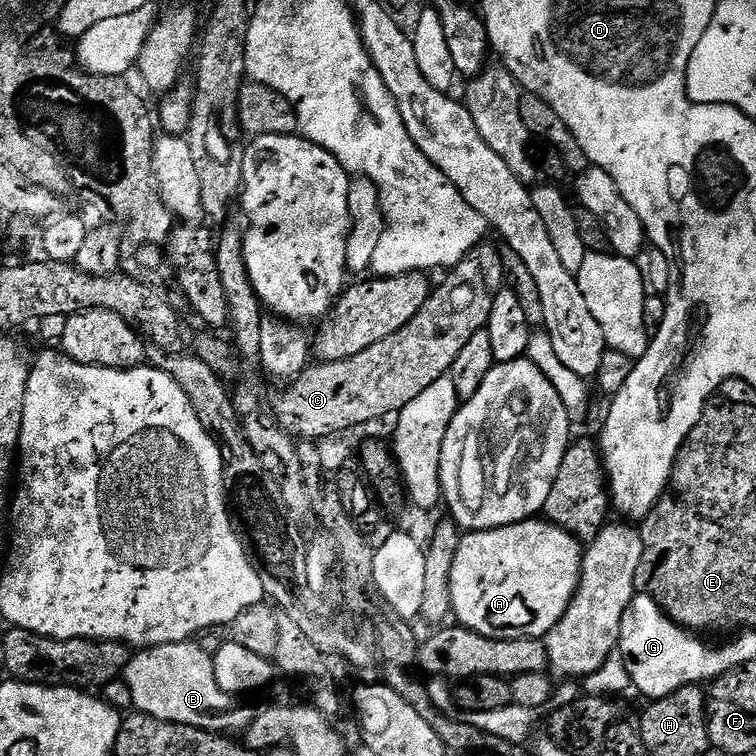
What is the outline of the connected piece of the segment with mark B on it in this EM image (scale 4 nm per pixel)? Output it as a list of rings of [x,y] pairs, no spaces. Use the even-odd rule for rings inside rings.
[[[194,642],[163,644],[137,651],[124,667],[123,679],[128,683],[133,698],[132,708],[137,713],[153,716],[166,722],[201,728],[213,734],[243,733],[254,719],[254,712],[239,708],[237,701],[221,692],[207,671],[200,672],[200,661],[205,654]]]

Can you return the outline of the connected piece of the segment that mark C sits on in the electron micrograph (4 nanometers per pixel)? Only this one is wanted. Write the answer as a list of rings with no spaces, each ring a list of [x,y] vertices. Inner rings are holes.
[[[488,243],[477,244],[470,254],[466,254],[466,258],[458,261],[455,268],[445,275],[448,277],[437,288],[435,285],[431,289],[422,310],[418,310],[418,314],[414,314],[412,321],[402,326],[402,330],[390,334],[390,338],[382,338],[382,342],[374,342],[370,350],[362,350],[362,354],[354,354],[354,358],[346,358],[342,362],[309,363],[304,372],[291,381],[284,388],[285,392],[277,398],[274,407],[276,423],[293,438],[321,442],[326,436],[336,436],[359,424],[372,424],[383,416],[397,414],[408,402],[413,402],[422,390],[429,389],[438,378],[449,375],[454,358],[458,358],[462,346],[466,346],[474,334],[487,329],[490,310],[494,310],[494,296],[506,284],[500,248]]]

